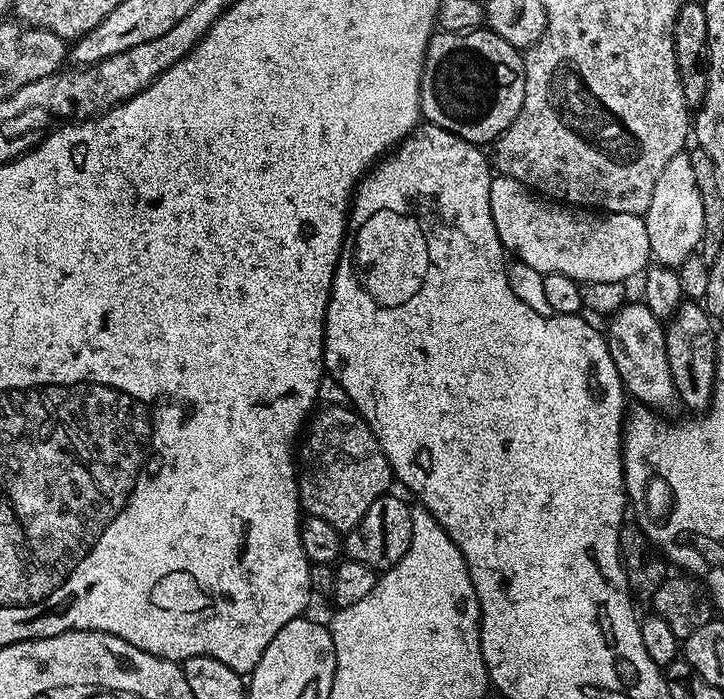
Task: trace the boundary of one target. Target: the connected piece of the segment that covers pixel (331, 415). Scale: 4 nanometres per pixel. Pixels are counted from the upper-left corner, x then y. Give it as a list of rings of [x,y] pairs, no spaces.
[[[351,407],[324,408],[318,412],[306,428],[308,445],[298,452],[300,506],[307,515],[322,518],[339,533],[347,534],[362,522],[372,503],[391,489],[388,487],[394,484],[392,467],[370,426]]]

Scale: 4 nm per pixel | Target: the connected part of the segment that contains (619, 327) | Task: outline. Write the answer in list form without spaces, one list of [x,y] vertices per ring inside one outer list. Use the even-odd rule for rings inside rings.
[[[632,300],[612,314],[609,322],[608,328],[606,327],[607,348],[610,350],[610,356],[627,395],[637,403],[645,404],[654,410],[664,410],[660,408],[664,408],[672,402],[674,404],[677,399],[676,387],[673,375],[670,374],[669,359],[666,358],[665,327],[660,319],[650,312],[643,301],[633,302]]]

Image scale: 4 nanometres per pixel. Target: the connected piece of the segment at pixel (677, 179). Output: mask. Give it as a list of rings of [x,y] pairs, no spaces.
[[[687,151],[670,158],[670,162],[666,162],[662,169],[662,174],[658,174],[650,206],[643,218],[646,234],[650,234],[650,250],[655,263],[678,266],[699,249],[700,240],[704,236],[702,194],[698,194],[698,182],[694,182],[694,166],[690,166]]]

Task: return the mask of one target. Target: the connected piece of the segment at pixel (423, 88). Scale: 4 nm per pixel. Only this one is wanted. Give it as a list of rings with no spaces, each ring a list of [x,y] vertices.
[[[487,27],[473,32],[437,31],[428,44],[424,59],[424,73],[420,83],[420,110],[423,119],[430,124],[450,130],[457,138],[474,146],[491,145],[514,122],[518,110],[524,104],[526,78],[521,49],[510,46],[498,34]]]

